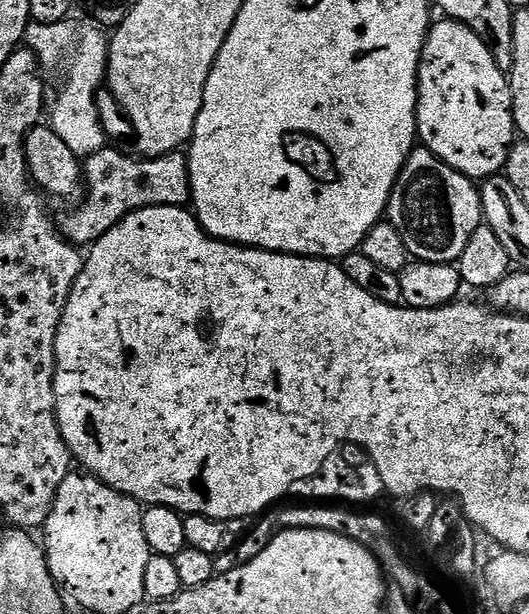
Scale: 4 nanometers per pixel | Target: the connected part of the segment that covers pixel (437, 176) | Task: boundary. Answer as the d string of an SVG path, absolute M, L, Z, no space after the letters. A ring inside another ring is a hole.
M422 145L405 161L387 202L386 218L401 233L412 260L421 263L455 263L465 253L469 237L483 223L479 187L457 169L445 165Z

